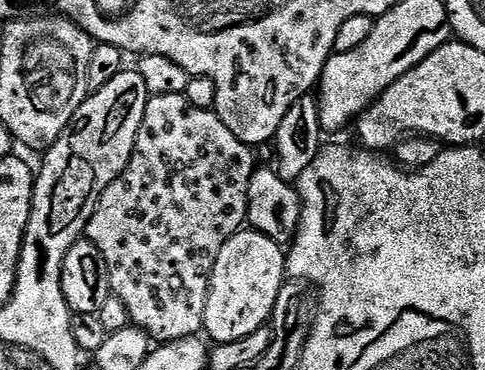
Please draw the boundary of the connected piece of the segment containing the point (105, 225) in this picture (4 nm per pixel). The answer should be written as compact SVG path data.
M155 94L148 100L144 108L144 120L140 124L140 132L136 136L136 144L124 172L100 196L98 207L94 215L86 225L85 241L96 244L100 248L100 256L104 256L104 264L108 268L108 280L110 292L113 297L128 308L128 316L131 323L140 330L145 330L155 343L165 344L193 338L203 333L204 308L208 304L208 292L210 291L210 277L216 268L216 260L220 260L220 248L228 244L233 234L243 229L246 222L246 189L250 183L252 165L250 166L251 147L245 146L218 118L213 110L196 108L186 99L185 94Z

